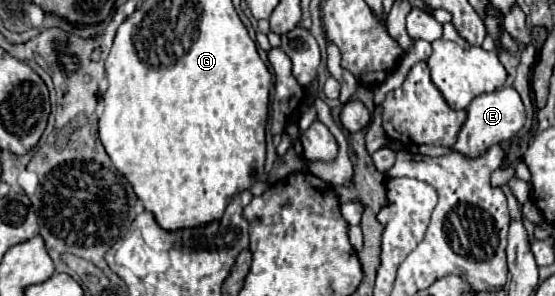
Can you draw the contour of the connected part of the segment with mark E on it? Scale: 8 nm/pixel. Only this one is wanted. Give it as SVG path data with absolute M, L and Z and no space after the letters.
M504 87L504 89L498 89L494 93L482 93L478 97L474 97L472 103L468 105L466 121L464 121L462 129L458 131L456 143L450 149L462 153L468 159L478 159L492 145L498 145L498 143L514 137L522 129L524 117L526 117L524 105L520 101L520 95L512 87Z

